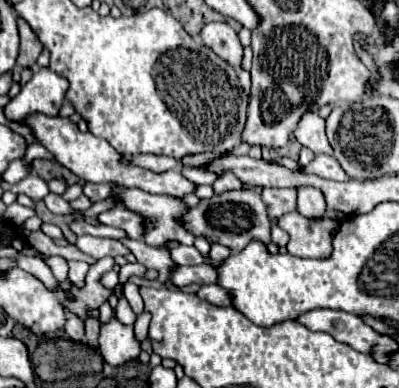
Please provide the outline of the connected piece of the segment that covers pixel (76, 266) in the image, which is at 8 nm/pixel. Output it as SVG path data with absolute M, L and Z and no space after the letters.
M68 262L68 266L70 266L70 272L68 272L68 278L72 280L72 284L76 284L76 286L82 286L84 284L84 276L86 276L86 272L88 272L88 264L86 262Z

